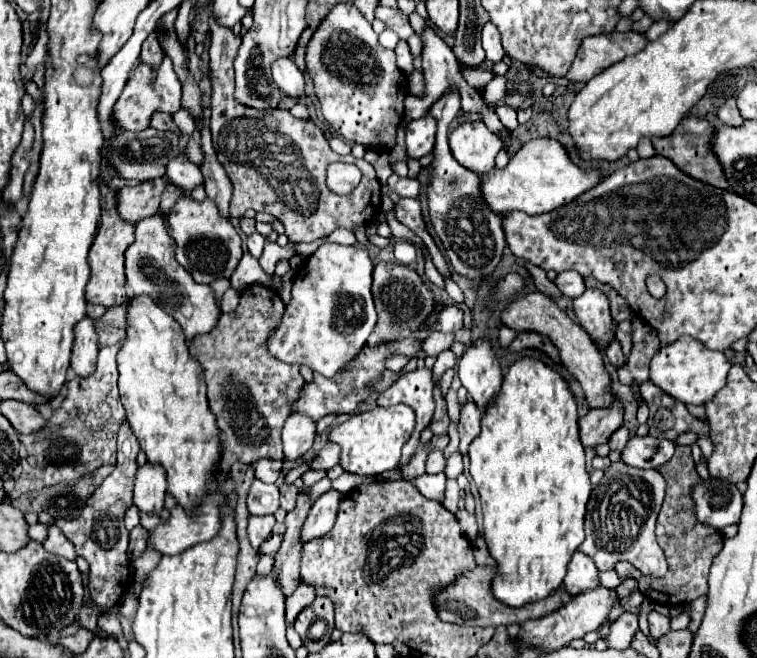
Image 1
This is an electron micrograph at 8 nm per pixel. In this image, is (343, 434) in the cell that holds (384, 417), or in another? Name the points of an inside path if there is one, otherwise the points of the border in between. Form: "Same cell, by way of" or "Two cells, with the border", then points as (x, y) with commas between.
Same cell, by way of (375, 423), (366, 437)

